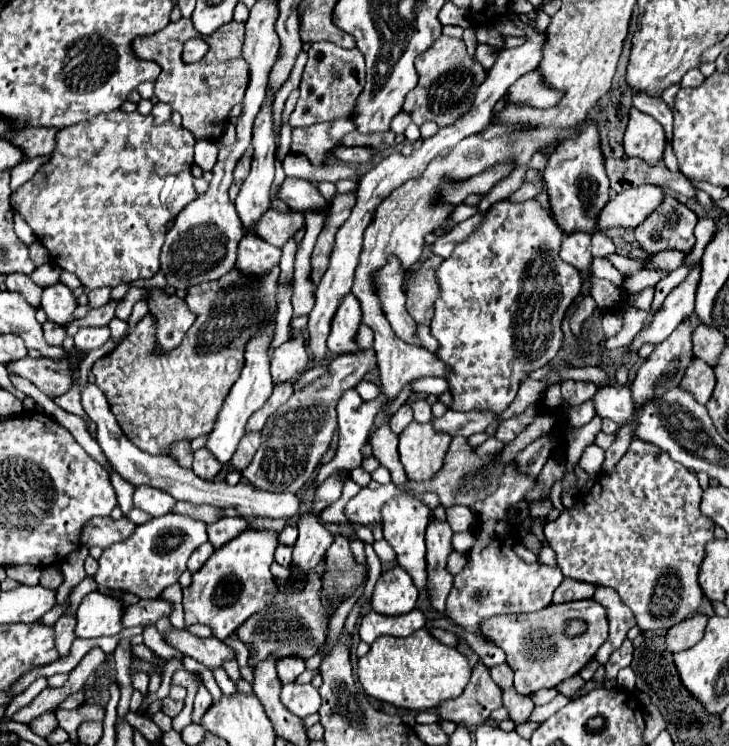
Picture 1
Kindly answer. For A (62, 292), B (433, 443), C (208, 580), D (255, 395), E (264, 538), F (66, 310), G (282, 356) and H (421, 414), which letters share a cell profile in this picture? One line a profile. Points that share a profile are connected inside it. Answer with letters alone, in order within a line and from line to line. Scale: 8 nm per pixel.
A F
B
C E
D
G
H

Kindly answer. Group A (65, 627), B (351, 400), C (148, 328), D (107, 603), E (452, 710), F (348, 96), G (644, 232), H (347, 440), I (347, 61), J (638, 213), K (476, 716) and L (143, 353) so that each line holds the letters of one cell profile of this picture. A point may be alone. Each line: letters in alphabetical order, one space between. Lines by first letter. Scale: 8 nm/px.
A
B H
C L
D
E K
F I
G
J

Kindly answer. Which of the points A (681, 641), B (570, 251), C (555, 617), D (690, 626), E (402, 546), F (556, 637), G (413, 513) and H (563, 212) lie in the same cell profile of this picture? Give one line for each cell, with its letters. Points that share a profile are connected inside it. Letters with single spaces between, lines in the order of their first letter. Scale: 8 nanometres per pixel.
A D
B
C F
E G
H

